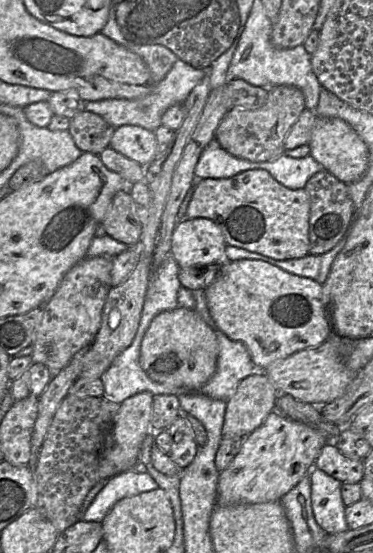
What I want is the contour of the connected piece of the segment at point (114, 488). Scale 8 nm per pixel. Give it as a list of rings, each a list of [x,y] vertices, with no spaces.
[[[134,470],[121,472],[107,481],[88,508],[81,513],[84,522],[99,522],[119,500],[159,488],[153,478],[146,473]]]

